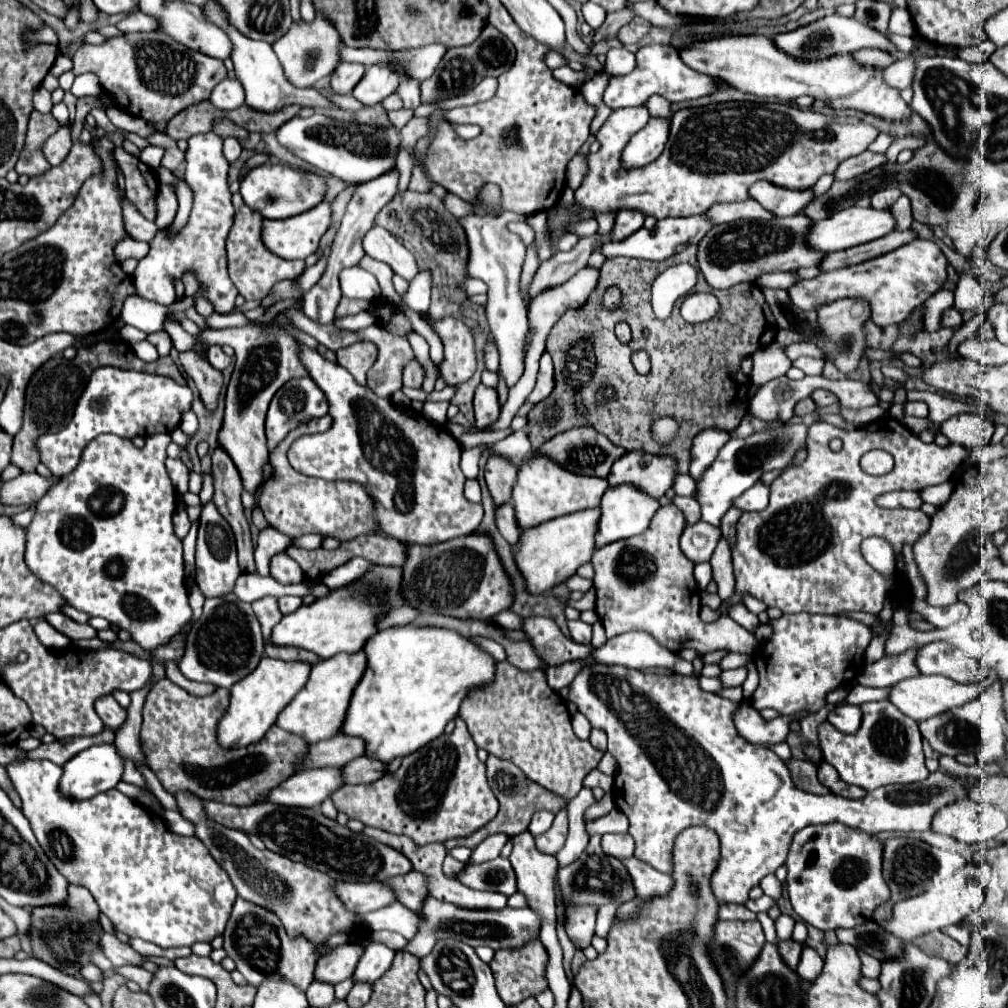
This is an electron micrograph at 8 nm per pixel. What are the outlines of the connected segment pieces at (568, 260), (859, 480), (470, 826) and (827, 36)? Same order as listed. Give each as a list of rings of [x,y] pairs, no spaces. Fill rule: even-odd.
[[[597,235],[583,237],[571,251],[567,251],[567,253],[557,251],[551,259],[541,261],[541,265],[527,289],[527,303],[531,305],[531,299],[535,299],[535,295],[539,295],[539,291],[543,291],[547,287],[557,287],[559,283],[571,279],[571,275],[575,275],[575,271],[585,267],[589,255],[595,251],[597,241],[599,241]]]
[[[885,415],[883,419],[855,429],[855,431],[841,431],[825,421],[815,423],[809,429],[809,455],[803,465],[795,469],[787,469],[781,477],[771,483],[771,501],[763,511],[747,511],[737,523],[737,547],[733,549],[733,567],[735,567],[735,593],[731,599],[721,605],[719,609],[701,607],[701,619],[713,623],[715,619],[729,615],[731,607],[743,603],[743,595],[751,595],[763,601],[767,607],[777,607],[783,613],[825,613],[837,615],[841,611],[869,611],[879,613],[885,603],[885,595],[891,593],[897,597],[901,591],[901,583],[889,583],[881,577],[861,555],[863,539],[871,535],[879,535],[889,539],[897,547],[897,555],[903,543],[915,543],[923,531],[929,529],[929,517],[923,511],[913,509],[881,509],[875,503],[875,497],[887,491],[922,491],[929,485],[937,485],[949,481],[959,465],[965,463],[969,457],[969,449],[961,445],[949,443],[947,447],[939,447],[937,443],[923,443],[913,435],[901,421]],[[839,437],[843,447],[839,451],[831,451],[829,441]],[[871,449],[883,449],[893,455],[895,467],[891,473],[873,477],[867,475],[859,467],[859,457]]]
[[[457,717],[455,731],[441,735],[407,755],[395,773],[371,783],[371,791],[335,791],[331,795],[337,811],[349,819],[359,819],[365,825],[385,829],[389,833],[407,835],[417,845],[469,837],[479,827],[485,827],[499,811],[485,773],[485,763],[477,757],[467,725]]]
[[[829,15],[829,17],[823,17],[811,25],[805,25],[805,27],[799,27],[791,33],[781,33],[781,35],[775,35],[773,37],[775,45],[779,49],[783,49],[785,53],[789,55],[795,55],[795,57],[801,57],[801,59],[821,59],[821,57],[829,57],[829,55],[835,55],[835,53],[855,53],[863,47],[879,47],[879,49],[885,49],[885,51],[891,51],[895,53],[897,59],[905,57],[903,51],[899,51],[883,33],[855,21],[853,17],[839,17],[839,15]]]

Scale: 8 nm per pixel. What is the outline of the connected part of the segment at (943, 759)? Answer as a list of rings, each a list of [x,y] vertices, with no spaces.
[[[939,755],[939,765],[943,771],[949,771],[951,775],[981,775],[983,771],[983,767],[979,765],[973,765],[973,767],[959,765],[953,757],[947,757],[947,755]]]

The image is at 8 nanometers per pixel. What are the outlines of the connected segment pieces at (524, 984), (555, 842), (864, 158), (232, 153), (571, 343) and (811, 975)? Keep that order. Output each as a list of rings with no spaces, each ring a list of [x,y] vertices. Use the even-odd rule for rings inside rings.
[[[539,939],[535,943],[527,943],[523,949],[499,949],[499,951],[495,951],[495,957],[489,965],[493,969],[497,991],[499,991],[501,999],[505,1001],[505,1005],[517,1005],[519,1001],[527,999],[527,997],[535,997],[543,989],[548,988],[545,976],[547,951]]]
[[[561,809],[561,813],[555,817],[551,829],[539,837],[535,837],[535,843],[545,853],[557,853],[559,847],[567,841],[567,813]]]
[[[863,151],[861,155],[855,155],[851,159],[845,159],[837,171],[833,173],[835,181],[845,181],[845,179],[853,179],[857,175],[863,175],[879,165],[885,163],[885,155],[877,155],[877,153],[871,153],[871,151]]]
[[[229,137],[229,139],[225,139],[225,145],[223,145],[223,155],[225,155],[225,159],[231,163],[231,161],[235,161],[239,155],[241,155],[241,151],[243,151],[243,147],[239,145],[239,141],[237,139],[233,139],[233,137]]]
[[[689,245],[683,253],[665,261],[613,257],[601,265],[599,285],[587,303],[581,309],[565,311],[547,335],[545,351],[551,353],[555,363],[555,389],[527,415],[533,449],[571,427],[591,425],[617,447],[627,451],[647,451],[651,455],[671,455],[677,461],[679,473],[689,473],[691,441],[701,429],[717,427],[731,431],[739,425],[741,417],[749,409],[749,377],[741,373],[739,363],[743,357],[761,349],[763,343],[767,345],[773,341],[777,325],[769,315],[771,311],[761,289],[755,283],[739,283],[731,289],[719,291],[709,287],[701,273],[697,275],[693,291],[713,293],[721,303],[719,313],[699,325],[685,323],[679,315],[679,307],[683,303],[681,297],[677,299],[671,317],[667,321],[659,321],[651,309],[653,281],[665,271],[665,267],[683,261],[697,269],[695,253],[697,247]],[[611,285],[617,285],[623,293],[621,307],[615,313],[609,313],[601,305],[603,291]],[[617,321],[625,321],[631,327],[633,339],[627,345],[623,345],[613,333],[613,325]],[[645,329],[649,331],[649,337],[643,337]],[[635,351],[649,353],[649,375],[639,375],[635,371],[631,363],[631,355]],[[669,383],[677,387],[677,393],[671,397],[665,395],[665,387]],[[661,415],[675,417],[681,425],[677,439],[665,449],[655,447],[649,431],[651,421]]]
[[[805,947],[801,953],[801,961],[797,965],[799,977],[807,983],[813,983],[819,977],[819,971],[823,971],[823,959],[813,951],[811,947]]]

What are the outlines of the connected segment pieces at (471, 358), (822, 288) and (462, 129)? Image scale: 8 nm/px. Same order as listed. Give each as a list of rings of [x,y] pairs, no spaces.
[[[453,317],[431,321],[431,327],[439,333],[445,347],[445,361],[439,365],[441,377],[447,381],[447,385],[467,381],[475,373],[475,347],[471,329]]]
[[[913,239],[911,243],[869,259],[859,265],[835,269],[829,273],[821,273],[815,279],[807,279],[803,283],[791,285],[787,289],[791,303],[803,311],[817,309],[837,299],[865,299],[871,307],[871,319],[875,325],[885,327],[893,323],[901,323],[911,315],[911,311],[925,303],[935,291],[943,287],[947,281],[947,257],[933,241]]]
[[[451,123],[451,127],[455,129],[455,133],[463,139],[473,139],[481,133],[481,129],[477,125],[459,125],[459,123]]]

